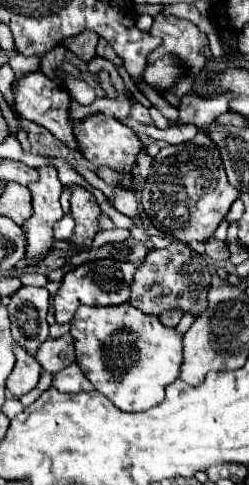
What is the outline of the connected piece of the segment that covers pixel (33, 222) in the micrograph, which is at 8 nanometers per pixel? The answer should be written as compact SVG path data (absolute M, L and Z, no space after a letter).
M39 168L39 180L27 186L33 200L33 216L23 224L27 250L25 260L29 264L39 264L53 248L53 224L63 216L59 196L63 184L57 178L55 168Z

